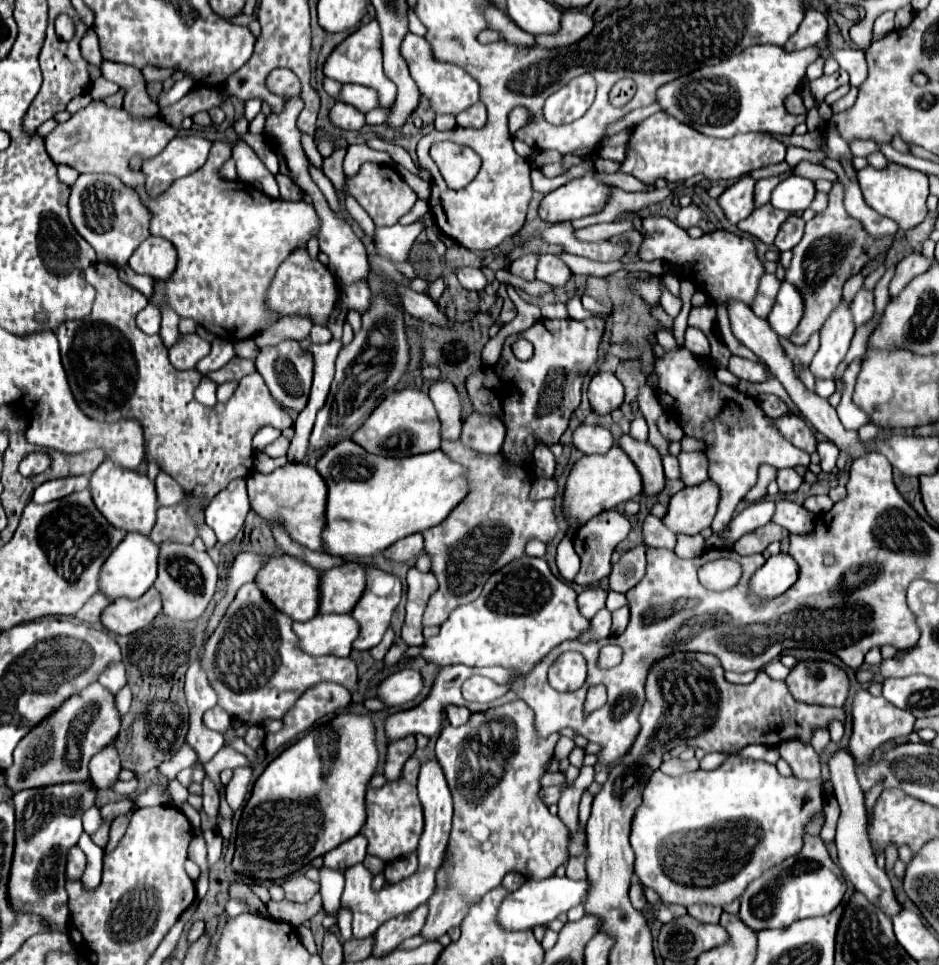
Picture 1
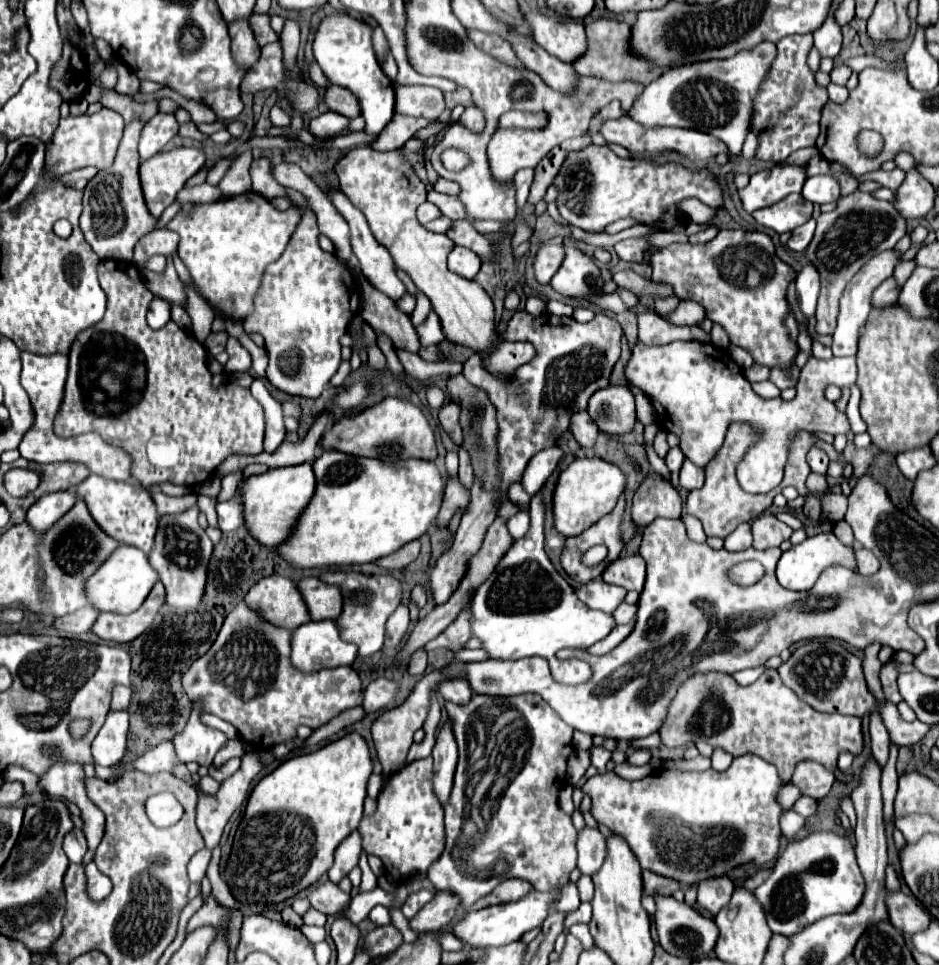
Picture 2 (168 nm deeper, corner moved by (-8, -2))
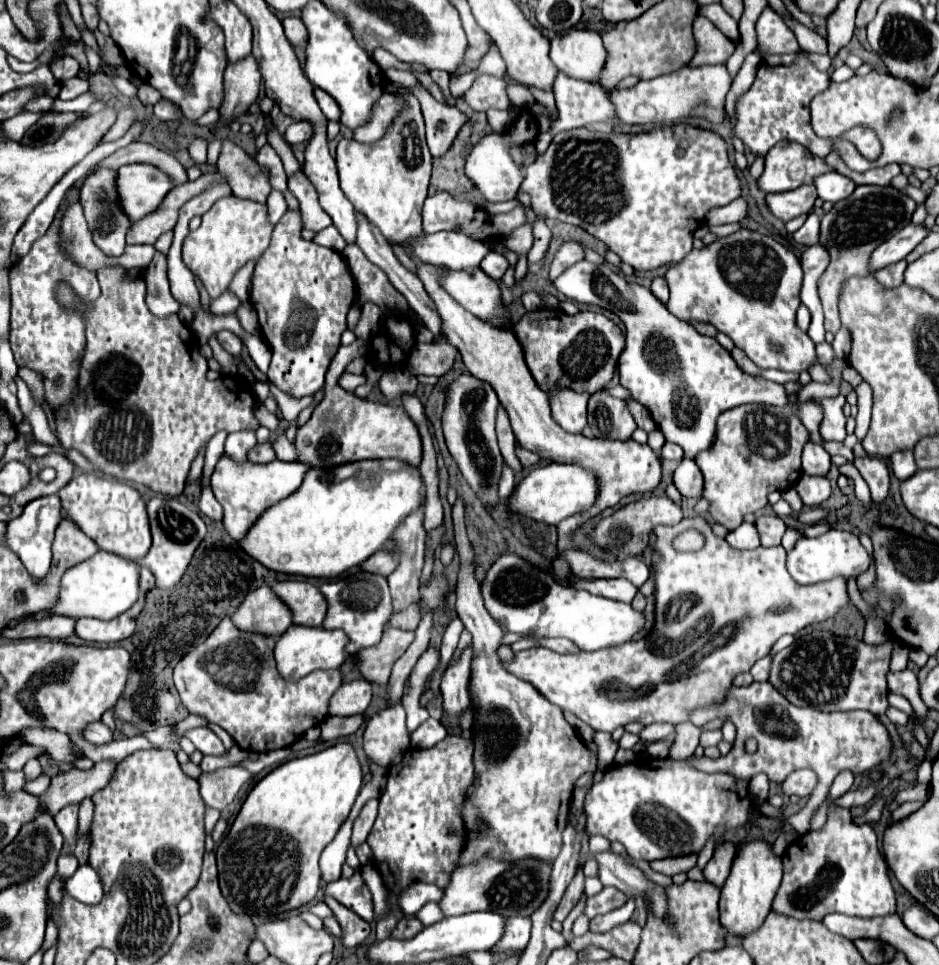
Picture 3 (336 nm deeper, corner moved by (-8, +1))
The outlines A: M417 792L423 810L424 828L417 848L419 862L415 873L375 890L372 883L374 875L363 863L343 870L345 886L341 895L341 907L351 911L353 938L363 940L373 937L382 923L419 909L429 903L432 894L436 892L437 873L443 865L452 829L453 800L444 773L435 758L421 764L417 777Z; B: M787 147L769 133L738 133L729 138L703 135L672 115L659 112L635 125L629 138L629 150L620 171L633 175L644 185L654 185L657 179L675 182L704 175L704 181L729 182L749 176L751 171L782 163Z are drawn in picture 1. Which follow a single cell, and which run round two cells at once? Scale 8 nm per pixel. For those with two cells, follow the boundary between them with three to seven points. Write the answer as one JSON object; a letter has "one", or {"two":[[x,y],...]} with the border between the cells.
{"A":"one","B":"one"}

